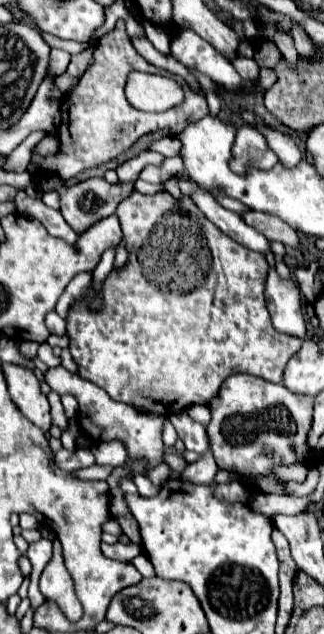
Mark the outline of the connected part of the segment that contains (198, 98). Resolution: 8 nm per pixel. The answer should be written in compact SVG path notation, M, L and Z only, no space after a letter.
M119 19L115 29L107 35L103 35L97 41L97 49L93 51L93 63L87 67L87 71L81 75L77 87L71 91L71 95L65 97L63 101L63 123L59 127L59 141L61 149L53 157L37 157L33 155L33 163L39 163L47 171L57 171L57 175L67 181L81 173L83 169L97 167L101 163L107 163L127 151L141 135L153 133L157 129L171 129L171 133L183 131L187 123L203 119L209 115L205 91L193 91L183 77L179 75L169 75L175 79L183 91L185 91L185 101L181 105L175 105L173 109L167 109L165 113L141 113L133 109L127 99L125 99L125 81L129 71L147 71L147 73L159 73L159 75L169 75L163 69L157 69L149 65L131 45L131 39L125 31L125 21Z

